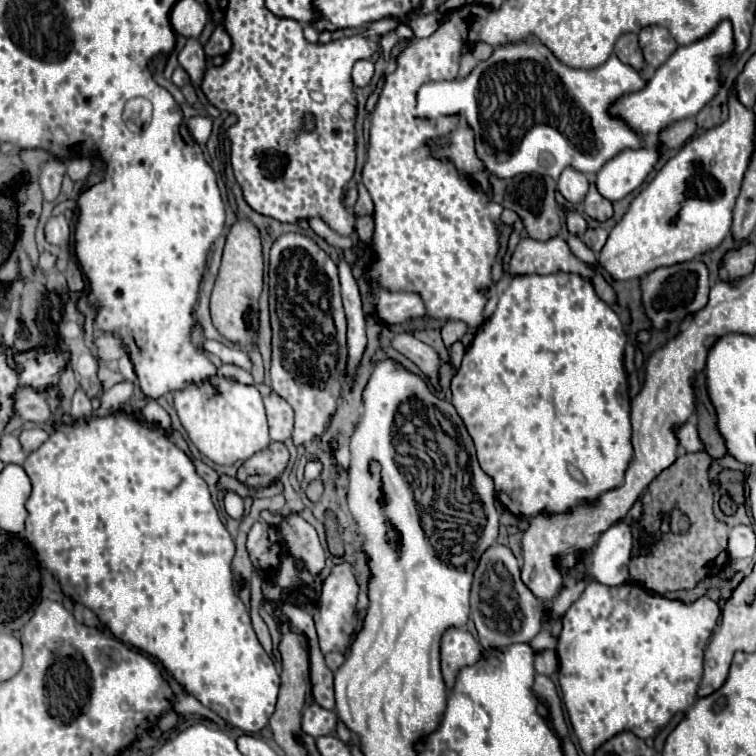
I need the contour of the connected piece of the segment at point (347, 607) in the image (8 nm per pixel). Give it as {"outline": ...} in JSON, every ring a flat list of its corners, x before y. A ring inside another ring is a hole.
{"outline":[[338,564,332,568,332,574,324,580,322,584,322,596,320,596,320,606,314,614,318,638,320,638,320,648,324,654,328,652,346,652,348,642,354,634,354,606,356,606,356,596,358,596,358,586,354,582,354,572,350,564]]}

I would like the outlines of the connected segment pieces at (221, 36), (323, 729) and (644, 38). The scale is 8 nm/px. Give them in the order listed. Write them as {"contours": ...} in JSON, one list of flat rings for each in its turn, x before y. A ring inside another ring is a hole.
{"contours":[[[220,22,216,28,214,28,214,32,212,32,212,38,208,40,208,44,206,44,206,50,208,50,208,54,228,54,230,52,230,36,226,34,226,30,224,30,224,24]],[[312,703,302,714,302,730,314,738,318,736,326,736,332,734,336,730,336,712,332,710,324,710,322,706]],[[646,26,640,30,638,36,644,58,652,68,662,66,668,60,668,56,678,48,678,44,664,26]]]}

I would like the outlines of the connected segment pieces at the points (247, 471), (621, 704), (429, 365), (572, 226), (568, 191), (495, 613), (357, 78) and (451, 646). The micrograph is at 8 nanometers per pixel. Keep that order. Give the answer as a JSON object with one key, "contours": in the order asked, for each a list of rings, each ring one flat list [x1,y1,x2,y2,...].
{"contours":[[[272,442,262,452,254,454,246,460,238,470,238,480,242,480,248,488,262,488,278,480,280,472,288,462,288,450,282,442]],[[594,580,588,582,590,584,582,596,562,618,564,628,558,638,556,654,560,660,558,680,562,700,574,734,578,736,584,754,594,754,602,742,622,730,632,730,644,740,654,736,676,712,682,712,696,702,704,648,718,624,720,608,708,596,702,596,692,604,682,604,678,600,666,600,664,596,650,594,638,584,620,584,610,588]],[[410,334,394,336,394,338,390,340,390,344,392,344,392,348,396,348,396,350,402,352,404,356,408,356,408,358,430,378,430,382,436,382,440,362,438,362,436,352,434,352,428,344,416,340,416,338,410,338]],[[570,212,570,214,566,216,566,228,568,228,568,232,570,232,572,236,582,236,582,234,588,230,588,222,586,222,580,214]],[[570,166,564,168,564,172,558,178,558,190,560,190,560,194,568,202,574,202,574,204,578,204,578,202,584,200,586,192,588,192,588,186,590,186,588,176,582,174,582,172,578,172,578,170,574,170,574,168,570,168]],[[490,546,478,562,470,594,472,620,476,624,480,642,486,650,504,648,518,642,530,642,540,630,544,620,544,604,522,584,520,562,508,546]],[[360,60,360,62,354,64,354,68,352,68,354,86,358,86,358,88,368,86,372,76,374,76,374,64,370,60]],[[448,628,442,638,440,646,440,658,442,658,442,676,446,682,446,688,452,690,456,672,464,666,474,666,478,658,482,656,480,642,462,628]]]}

